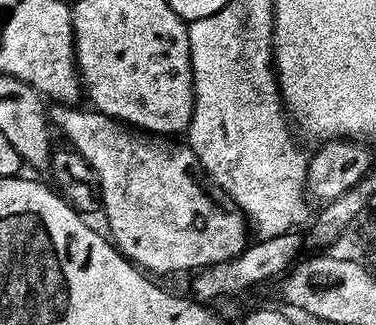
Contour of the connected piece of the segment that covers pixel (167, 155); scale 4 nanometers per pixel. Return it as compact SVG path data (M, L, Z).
M51 107L48 119L57 131L59 128L66 135L70 143L67 145L79 152L92 166L100 189L100 208L103 213L106 211L106 224L110 227L109 235L127 260L150 274L186 272L189 268L203 270L212 264L224 263L245 251L248 245L247 217L233 207L226 208L225 199L217 200L202 185L204 169L189 143L177 144L177 139L135 130L102 112L85 112L82 108L74 107Z

